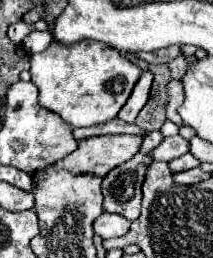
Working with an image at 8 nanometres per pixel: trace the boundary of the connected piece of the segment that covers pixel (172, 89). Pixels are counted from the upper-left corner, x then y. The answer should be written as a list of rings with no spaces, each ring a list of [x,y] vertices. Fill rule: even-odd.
[[[176,79],[170,80],[167,86],[167,94],[168,114],[166,114],[166,118],[168,118],[168,120],[172,120],[172,122],[174,122],[174,124],[178,124],[178,126],[184,126],[184,122],[182,122],[182,118],[180,118],[180,114],[178,114],[177,110],[184,101],[182,83]]]

